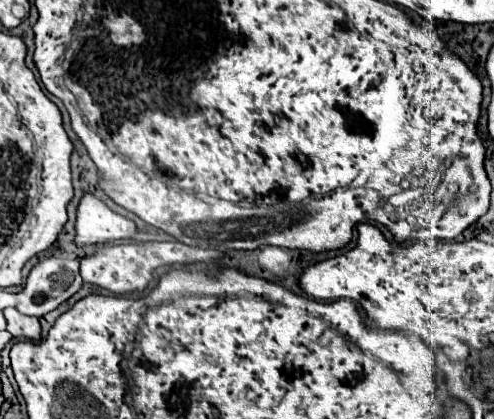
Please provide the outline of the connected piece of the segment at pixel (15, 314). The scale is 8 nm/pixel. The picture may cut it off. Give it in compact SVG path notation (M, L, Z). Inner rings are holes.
M7 307L3 311L5 319L7 319L7 331L17 337L17 339L31 339L31 341L39 341L41 339L41 325L37 317L29 317L29 315L21 315L17 309Z

